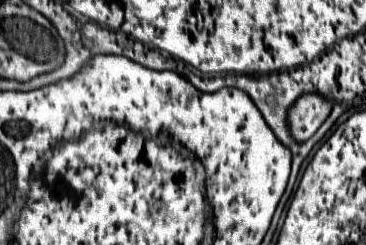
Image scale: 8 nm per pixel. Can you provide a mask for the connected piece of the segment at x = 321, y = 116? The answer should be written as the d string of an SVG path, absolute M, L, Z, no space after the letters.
M302 96L296 100L296 108L292 108L288 114L290 130L296 140L308 140L326 118L328 100L320 100L320 96Z

